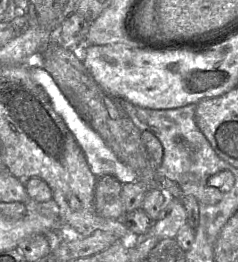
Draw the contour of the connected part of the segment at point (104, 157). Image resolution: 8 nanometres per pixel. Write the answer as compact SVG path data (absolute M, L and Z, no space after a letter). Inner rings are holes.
M29 62L29 65L27 66L29 68L32 79L45 91L52 104L52 107L56 113L64 120L66 126L81 147L91 172L96 177L100 177L106 174L112 175L118 181L120 181L122 185L136 181L136 173L129 166L117 158L114 152L103 141L101 136L87 123L87 121L81 116L77 109L65 97L50 73L48 73L41 65L36 65Z

